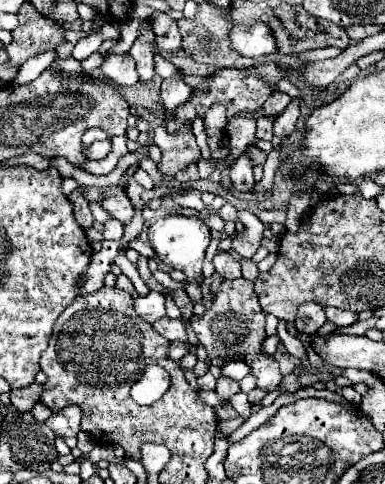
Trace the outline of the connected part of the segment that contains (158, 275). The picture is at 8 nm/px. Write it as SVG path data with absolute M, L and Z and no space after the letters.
M158 269L153 273L156 280L169 290L185 290L185 283L173 280L170 275Z

